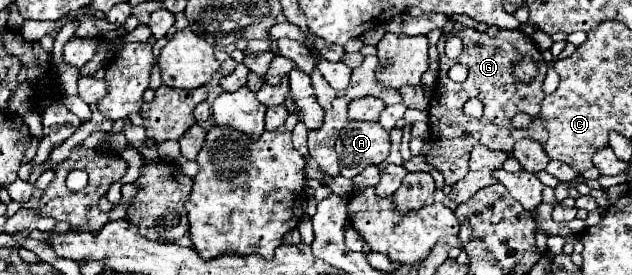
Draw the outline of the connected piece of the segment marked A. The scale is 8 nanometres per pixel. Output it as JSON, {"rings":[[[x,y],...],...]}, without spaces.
{"rings":[[[348,122],[336,140],[340,174],[354,178],[370,164],[380,164],[390,152],[390,132],[380,122]]]}

